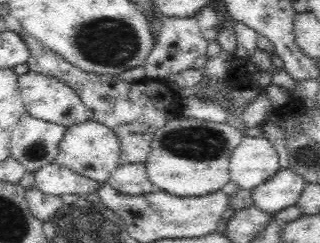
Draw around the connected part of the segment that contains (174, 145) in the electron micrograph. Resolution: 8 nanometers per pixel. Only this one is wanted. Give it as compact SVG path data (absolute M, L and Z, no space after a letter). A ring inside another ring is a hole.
M184 117L170 119L165 127L154 133L150 143L150 152L145 161L148 178L156 189L179 197L199 197L219 191L232 180L228 165L232 151L241 143L242 136L232 123L215 123Z

